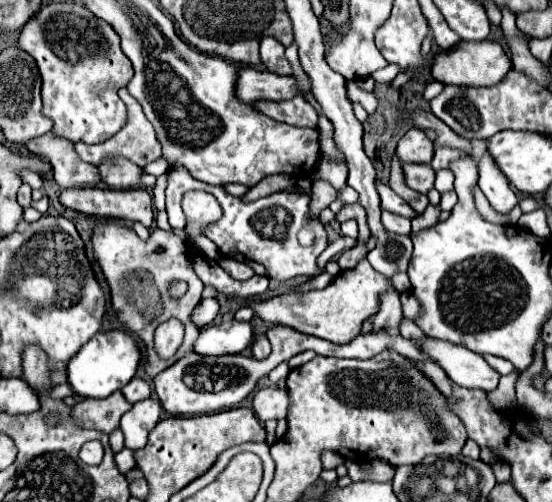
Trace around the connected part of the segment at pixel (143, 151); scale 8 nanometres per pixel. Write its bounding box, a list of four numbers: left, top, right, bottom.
[74,88,162,168]

